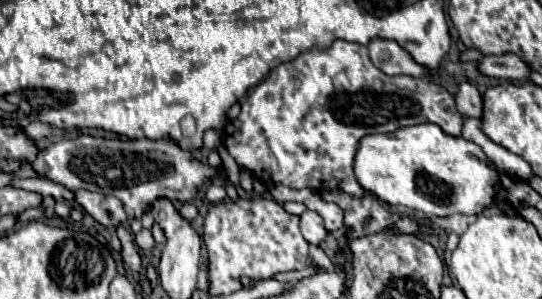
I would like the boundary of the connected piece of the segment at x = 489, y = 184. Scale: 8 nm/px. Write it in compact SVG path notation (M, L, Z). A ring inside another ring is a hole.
M436 124L364 136L354 156L354 174L368 196L434 216L480 214L494 200L494 184L500 176L478 144L462 136L446 136Z

